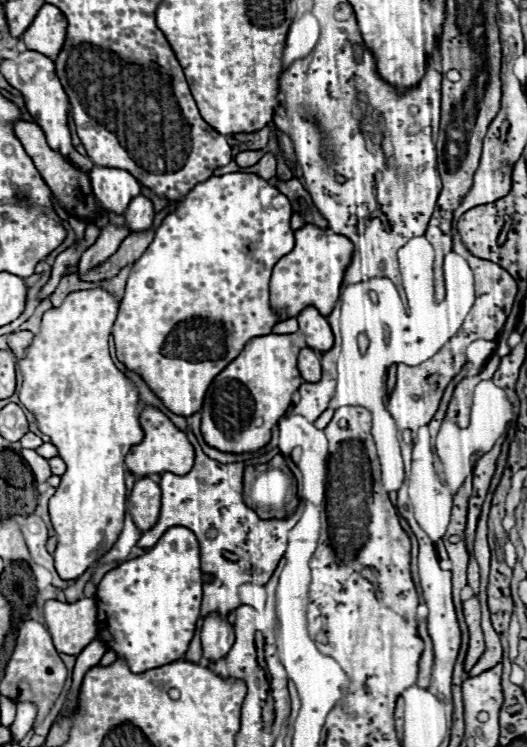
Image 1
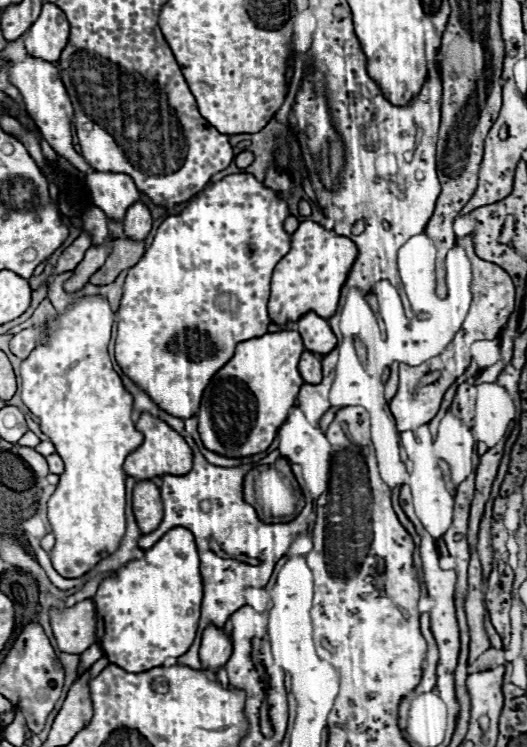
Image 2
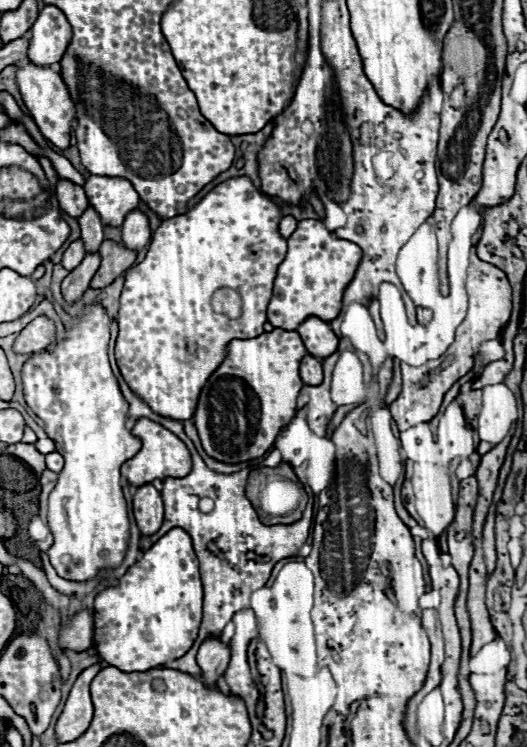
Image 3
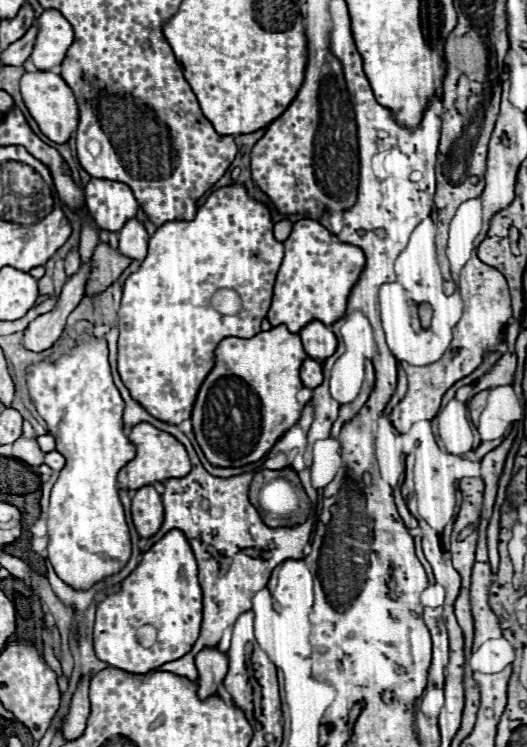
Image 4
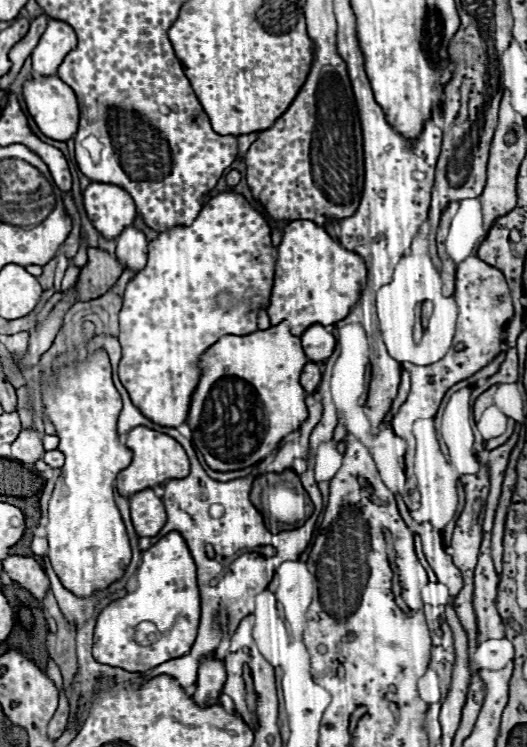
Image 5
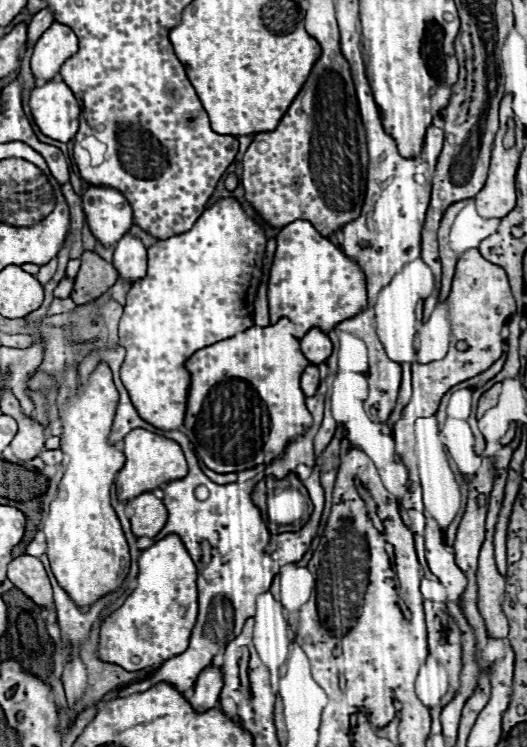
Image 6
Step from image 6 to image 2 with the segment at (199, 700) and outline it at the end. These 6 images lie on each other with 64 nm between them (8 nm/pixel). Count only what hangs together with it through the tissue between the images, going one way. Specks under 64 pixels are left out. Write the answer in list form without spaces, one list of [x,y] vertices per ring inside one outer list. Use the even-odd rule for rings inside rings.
[[[206,626],[202,634],[202,646],[200,646],[200,660],[210,676],[214,676],[218,666],[224,666],[232,654],[232,640],[224,632],[224,628],[218,626]]]

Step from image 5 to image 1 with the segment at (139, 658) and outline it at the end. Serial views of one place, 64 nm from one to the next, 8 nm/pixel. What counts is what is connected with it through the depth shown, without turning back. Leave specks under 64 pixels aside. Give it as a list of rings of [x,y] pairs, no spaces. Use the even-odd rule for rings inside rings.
[[[172,526],[144,554],[110,570],[98,584],[98,634],[124,658],[132,672],[144,672],[180,660],[200,618],[200,548],[192,530]]]

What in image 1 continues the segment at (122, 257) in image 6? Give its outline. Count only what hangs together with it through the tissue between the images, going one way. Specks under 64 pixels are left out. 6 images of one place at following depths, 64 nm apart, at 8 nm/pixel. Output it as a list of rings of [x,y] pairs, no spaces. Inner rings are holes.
[[[134,196],[132,202],[128,204],[126,212],[126,224],[132,232],[140,232],[140,230],[146,230],[152,226],[152,220],[154,220],[154,206],[150,202],[150,198],[146,196]]]

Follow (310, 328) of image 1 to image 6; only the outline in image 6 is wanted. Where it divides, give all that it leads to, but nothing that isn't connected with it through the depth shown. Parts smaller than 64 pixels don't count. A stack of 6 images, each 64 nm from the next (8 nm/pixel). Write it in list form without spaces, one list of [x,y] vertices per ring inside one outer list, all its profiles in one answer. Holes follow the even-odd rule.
[[[312,328],[306,332],[306,336],[300,340],[302,342],[302,352],[312,364],[322,364],[326,358],[332,354],[332,340],[328,338],[326,332],[320,328]]]

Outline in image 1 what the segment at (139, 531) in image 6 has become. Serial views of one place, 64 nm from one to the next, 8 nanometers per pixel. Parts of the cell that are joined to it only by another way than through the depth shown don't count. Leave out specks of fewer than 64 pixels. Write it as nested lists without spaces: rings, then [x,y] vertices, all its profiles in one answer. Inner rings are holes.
[[[138,478],[128,494],[126,508],[140,530],[150,530],[160,516],[160,486],[150,478]]]

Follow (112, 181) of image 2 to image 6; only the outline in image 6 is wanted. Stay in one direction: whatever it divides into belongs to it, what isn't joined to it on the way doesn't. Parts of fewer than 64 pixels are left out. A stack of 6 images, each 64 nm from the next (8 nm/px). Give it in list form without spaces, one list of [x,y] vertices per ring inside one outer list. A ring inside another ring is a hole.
[[[90,186],[82,194],[82,208],[92,234],[104,246],[116,244],[132,226],[132,206],[114,188]]]

